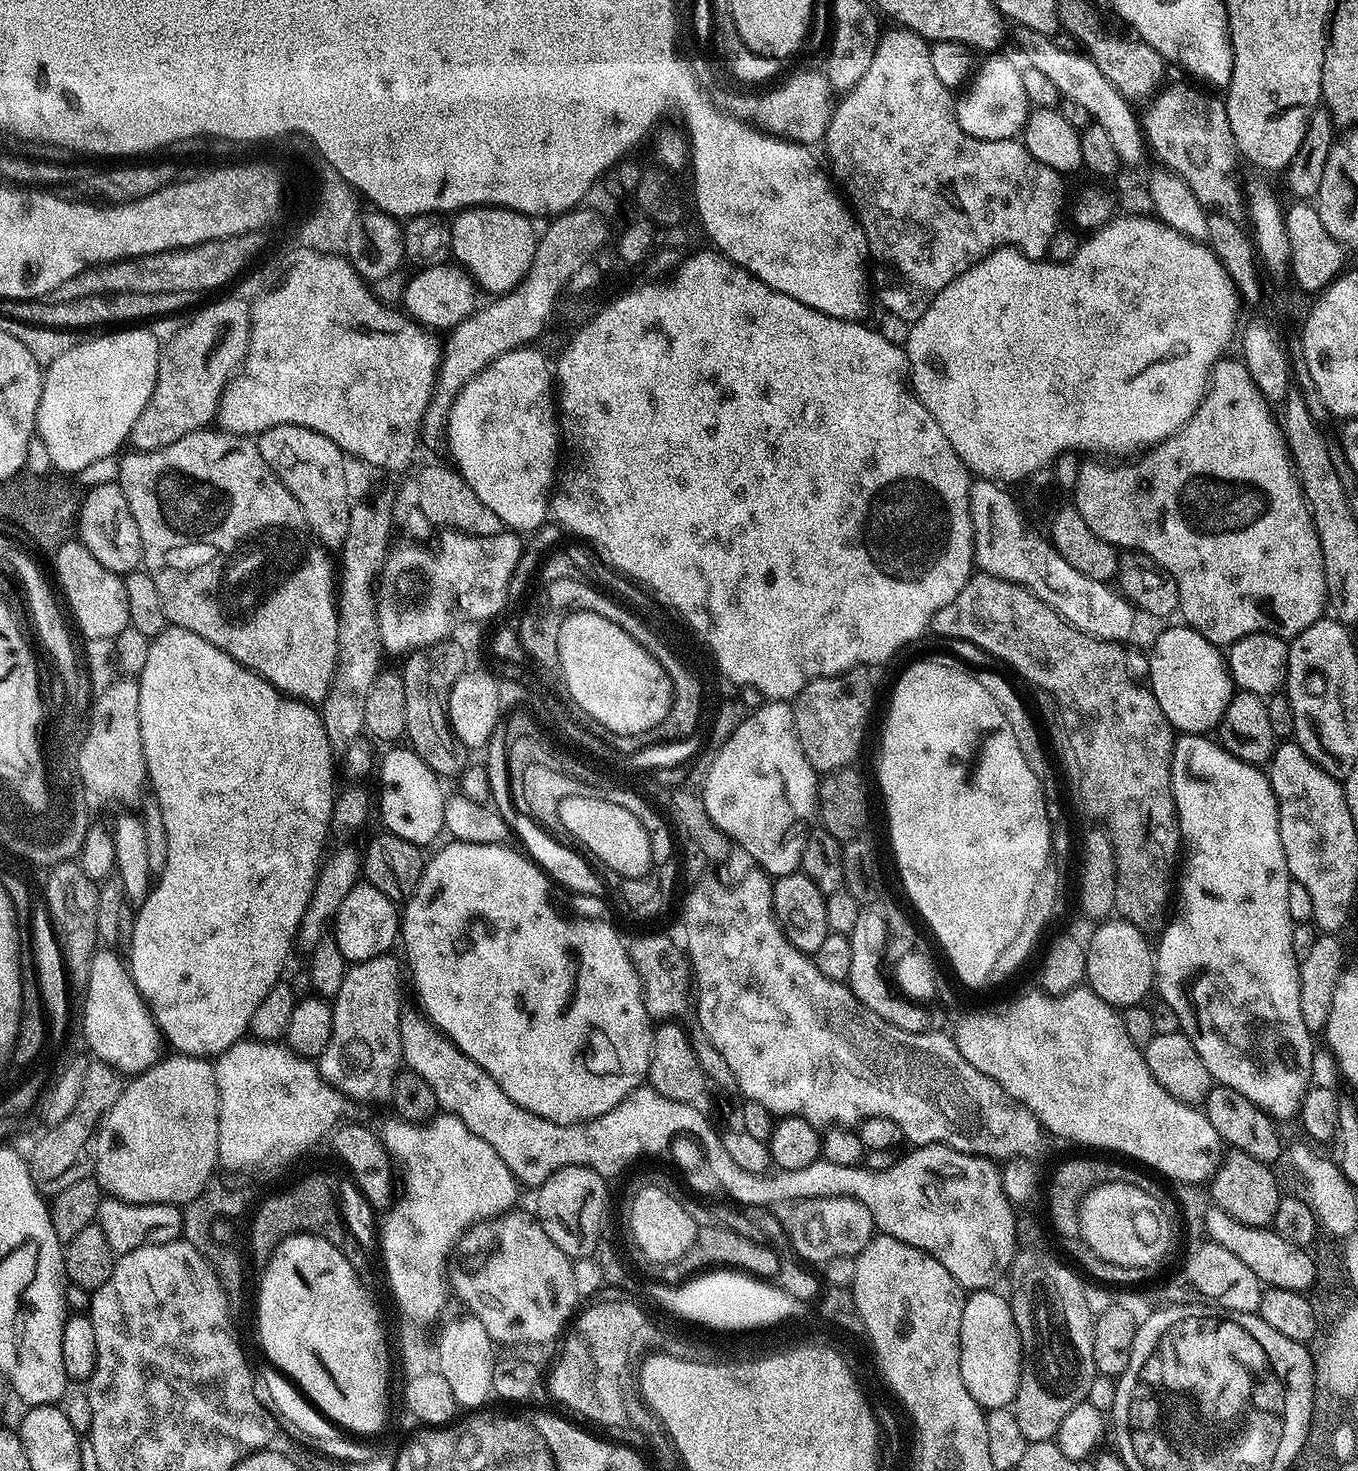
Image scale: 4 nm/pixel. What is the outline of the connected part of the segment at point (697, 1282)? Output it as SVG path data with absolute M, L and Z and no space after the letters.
M735 1269L708 1270L677 1284L676 1294L664 1294L676 1310L686 1316L716 1324L716 1326L752 1326L777 1320L779 1324L789 1321L788 1299L785 1292L768 1290L769 1281L758 1278L756 1286L750 1286L752 1277Z

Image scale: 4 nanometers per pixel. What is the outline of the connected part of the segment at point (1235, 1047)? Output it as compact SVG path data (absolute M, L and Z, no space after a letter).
M1180 734L1176 737L1176 745L1172 751L1172 793L1176 803L1176 817L1180 823L1182 841L1182 867L1178 872L1180 913L1173 920L1171 917L1166 927L1159 933L1160 945L1157 943L1154 948L1156 962L1154 988L1157 993L1160 991L1159 999L1166 1001L1174 1009L1174 1014L1178 1014L1180 1031L1190 1038L1190 1042L1194 1042L1194 1050L1198 1050L1198 1058L1206 1062L1206 1070L1210 1070L1213 1081L1216 1084L1230 1086L1230 1090L1238 1090L1238 1094L1246 1094L1250 1102L1254 1102L1262 1111L1267 1112L1273 1120L1283 1122L1291 1116L1293 1119L1299 1113L1304 1095L1313 1083L1312 1040L1314 1040L1314 1033L1306 1030L1306 1022L1302 1022L1302 1006L1298 1003L1300 961L1294 954L1292 941L1294 922L1290 918L1290 898L1288 897L1290 877L1286 866L1286 854L1282 850L1282 838L1278 830L1278 806L1272 784L1257 765L1247 764L1234 758L1234 754L1230 754L1215 739L1208 739L1212 738L1204 734Z

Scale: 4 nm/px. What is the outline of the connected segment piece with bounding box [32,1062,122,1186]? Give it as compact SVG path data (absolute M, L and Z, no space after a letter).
M89 1063L86 1078L82 1082L82 1095L78 1098L74 1110L66 1114L66 1122L58 1122L58 1126L47 1129L43 1133L44 1144L36 1148L36 1170L32 1173L32 1179L37 1185L45 1186L44 1184L52 1184L60 1179L63 1181L69 1175L67 1172L75 1166L76 1159L84 1152L84 1147L87 1144L89 1147L90 1141L95 1137L100 1121L120 1097L121 1087L122 1076L116 1068L108 1063Z

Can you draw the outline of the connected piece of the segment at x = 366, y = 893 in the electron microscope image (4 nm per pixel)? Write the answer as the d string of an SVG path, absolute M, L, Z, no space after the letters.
M366 882L355 884L342 898L342 906L338 906L334 921L334 935L338 942L338 950L342 950L342 958L352 964L384 953L391 953L397 947L400 934L401 909L397 901L386 898L382 890L370 886Z

